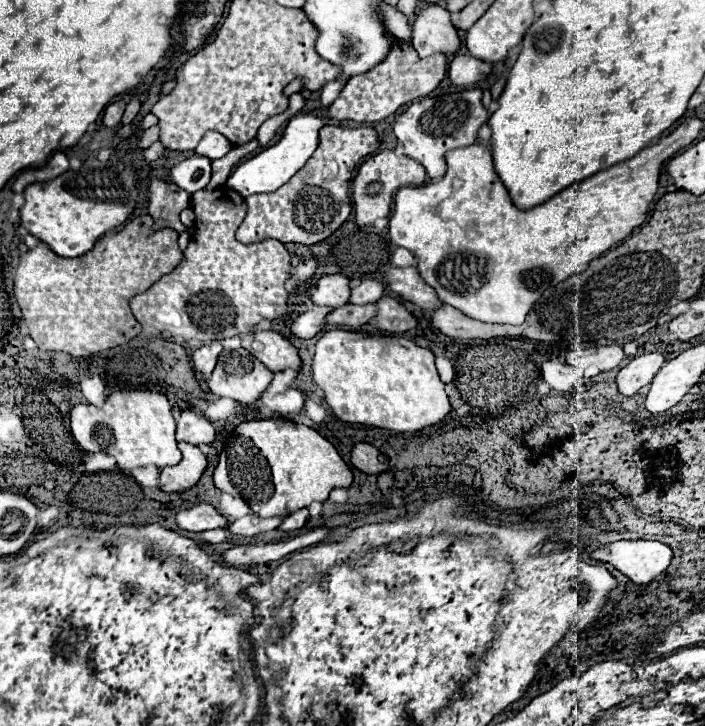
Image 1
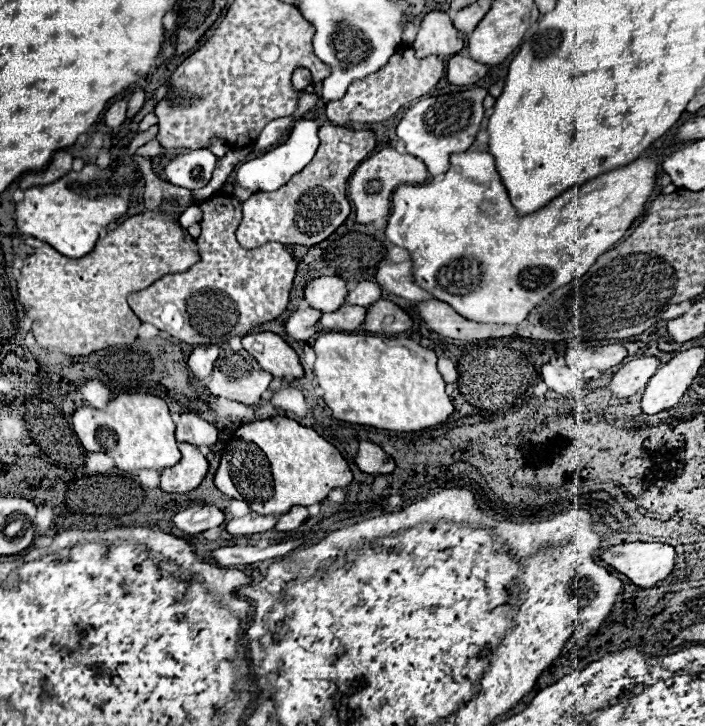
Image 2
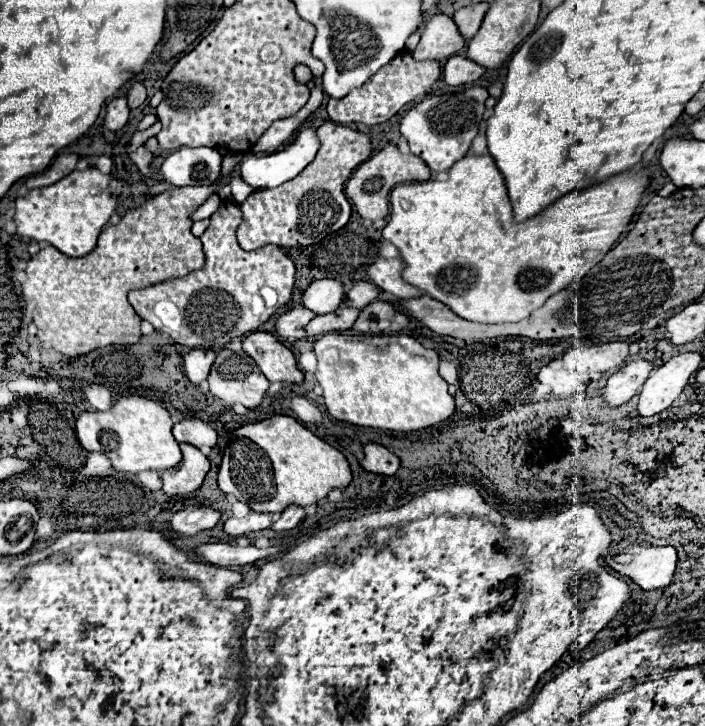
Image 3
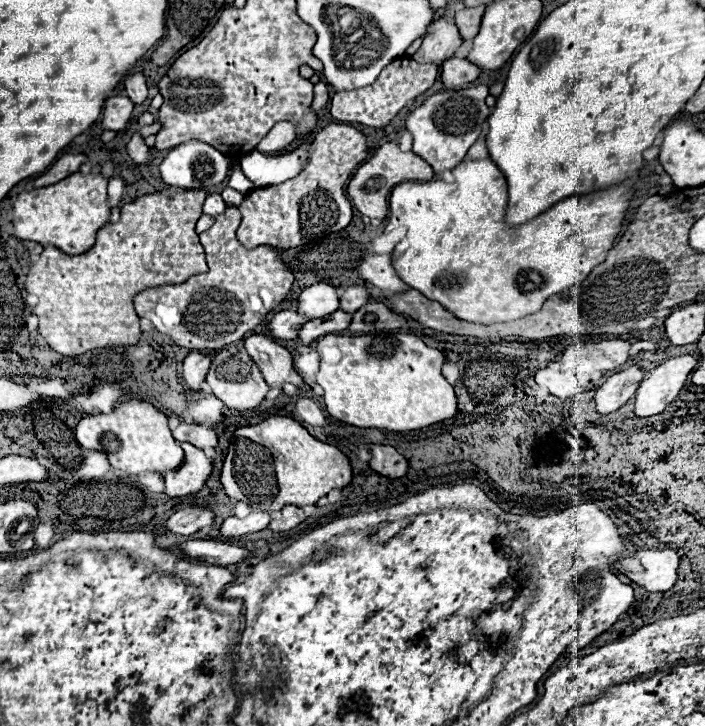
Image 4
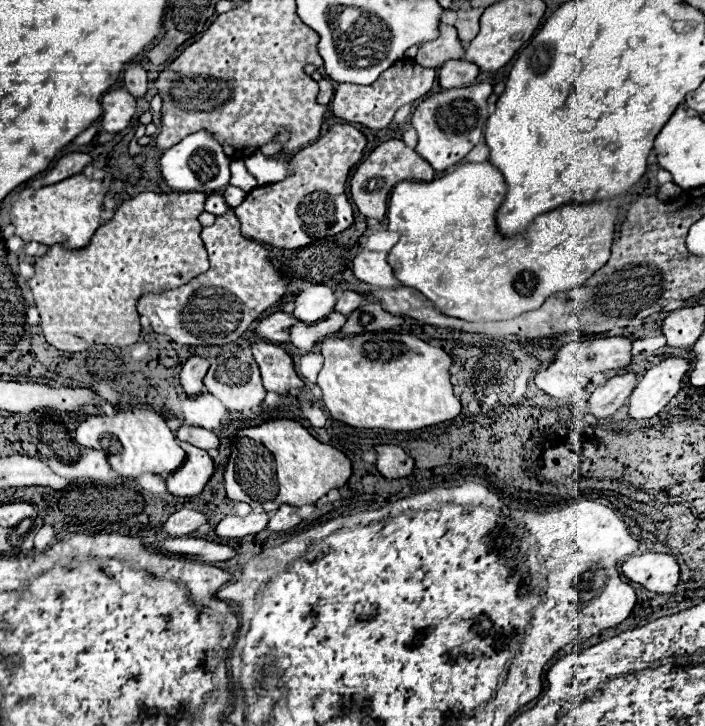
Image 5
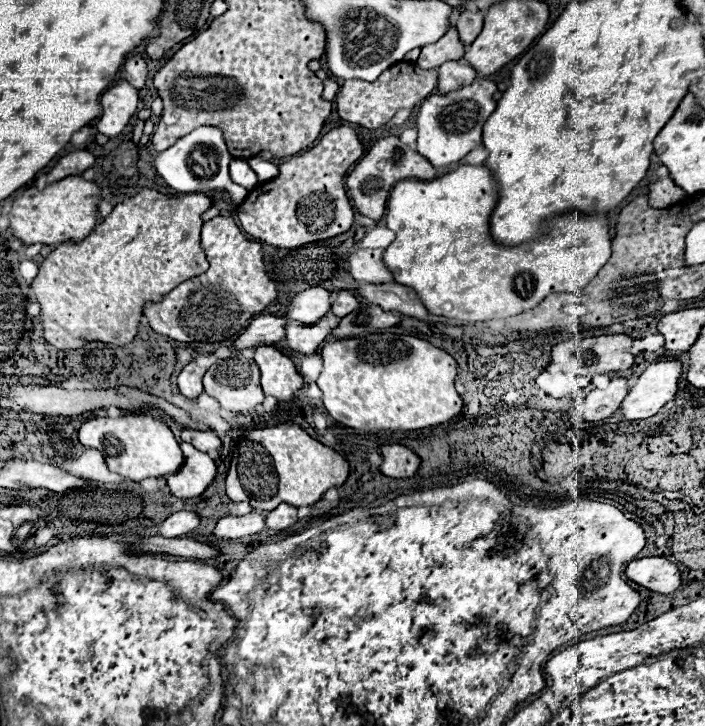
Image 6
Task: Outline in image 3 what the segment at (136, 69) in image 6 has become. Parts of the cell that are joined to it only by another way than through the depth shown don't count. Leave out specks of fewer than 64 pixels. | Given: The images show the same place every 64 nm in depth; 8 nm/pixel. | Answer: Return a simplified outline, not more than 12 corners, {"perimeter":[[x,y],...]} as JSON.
{"perimeter":[[140,82],[128,90],[128,106],[138,108],[148,96]]}

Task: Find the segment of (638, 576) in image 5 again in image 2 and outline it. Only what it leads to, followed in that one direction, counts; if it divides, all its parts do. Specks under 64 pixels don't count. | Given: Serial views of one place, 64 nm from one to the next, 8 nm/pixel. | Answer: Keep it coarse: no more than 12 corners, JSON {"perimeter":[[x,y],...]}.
{"perimeter":[[656,542],[610,546],[600,558],[640,588],[674,570],[674,546]]}

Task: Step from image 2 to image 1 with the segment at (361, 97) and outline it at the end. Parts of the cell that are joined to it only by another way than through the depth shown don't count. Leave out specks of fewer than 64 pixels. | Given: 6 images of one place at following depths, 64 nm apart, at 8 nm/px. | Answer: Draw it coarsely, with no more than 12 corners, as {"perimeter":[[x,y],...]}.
{"perimeter":[[394,40],[380,66],[348,80],[332,120],[378,122],[430,94],[446,56]]}

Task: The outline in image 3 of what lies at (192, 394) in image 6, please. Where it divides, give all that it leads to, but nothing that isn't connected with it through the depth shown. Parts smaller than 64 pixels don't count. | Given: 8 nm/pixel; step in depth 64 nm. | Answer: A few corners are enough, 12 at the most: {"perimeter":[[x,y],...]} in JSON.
{"perimeter":[[214,350],[184,354],[184,374],[194,386],[208,378]]}

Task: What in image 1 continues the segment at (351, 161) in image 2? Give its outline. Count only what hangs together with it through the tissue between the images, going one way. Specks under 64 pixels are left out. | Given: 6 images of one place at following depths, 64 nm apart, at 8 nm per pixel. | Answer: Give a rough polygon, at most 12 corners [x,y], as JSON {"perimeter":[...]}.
{"perimeter":[[324,126],[302,170],[246,198],[236,240],[318,244],[352,212],[374,128]]}

